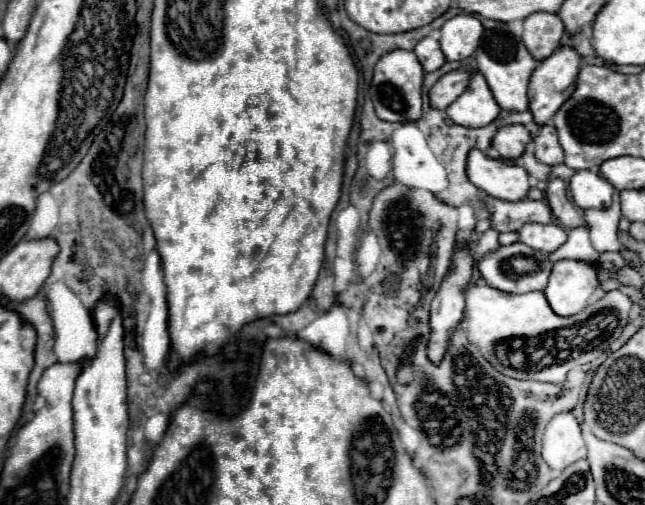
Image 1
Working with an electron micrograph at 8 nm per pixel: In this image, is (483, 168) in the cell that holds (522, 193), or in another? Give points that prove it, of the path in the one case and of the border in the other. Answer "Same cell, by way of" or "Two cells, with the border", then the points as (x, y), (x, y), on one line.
Same cell, by way of (519, 190), (495, 183)

